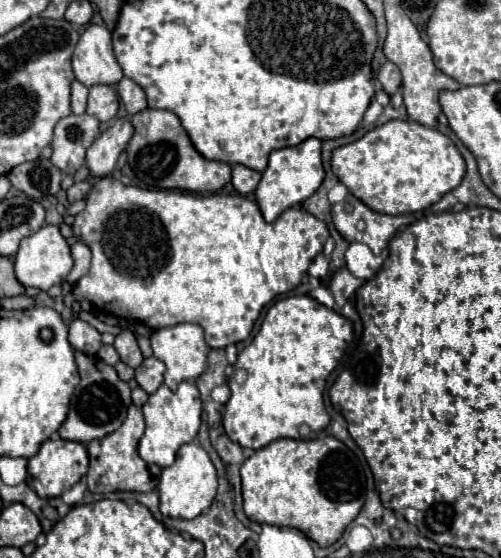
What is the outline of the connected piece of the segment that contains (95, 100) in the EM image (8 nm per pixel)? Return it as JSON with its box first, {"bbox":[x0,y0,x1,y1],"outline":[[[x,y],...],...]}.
{"bbox":[88,85,120,121],"outline":[[[94,85],[90,87],[90,97],[88,97],[88,115],[98,117],[100,121],[110,121],[116,117],[120,107],[118,93],[110,85]]]}

